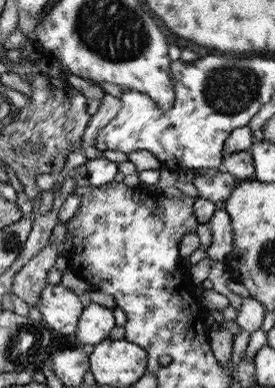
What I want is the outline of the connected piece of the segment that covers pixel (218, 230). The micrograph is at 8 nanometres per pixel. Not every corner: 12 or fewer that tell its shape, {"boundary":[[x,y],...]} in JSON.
{"boundary":[[223,207],[209,220],[207,257],[221,264],[233,249],[233,228]]}

